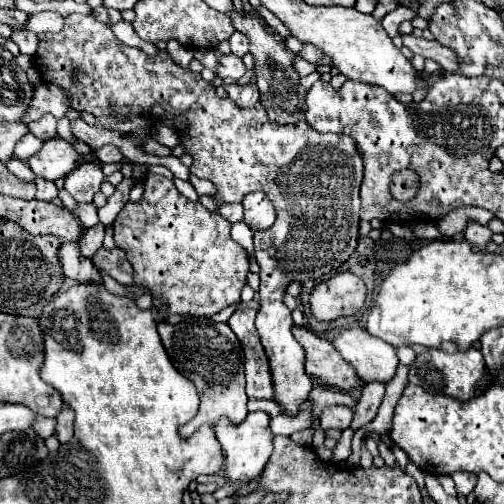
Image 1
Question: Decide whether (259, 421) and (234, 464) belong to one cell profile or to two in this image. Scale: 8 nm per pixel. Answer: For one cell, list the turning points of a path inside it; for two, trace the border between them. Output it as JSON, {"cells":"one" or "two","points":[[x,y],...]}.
{"cells":"one","points":[[247,442]]}

